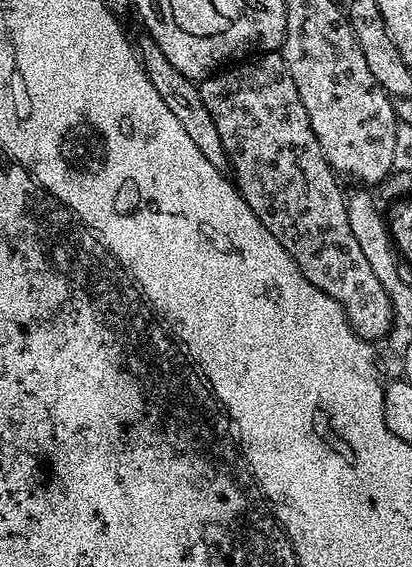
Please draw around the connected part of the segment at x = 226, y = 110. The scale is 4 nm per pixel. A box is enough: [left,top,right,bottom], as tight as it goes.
[198,51,396,341]

